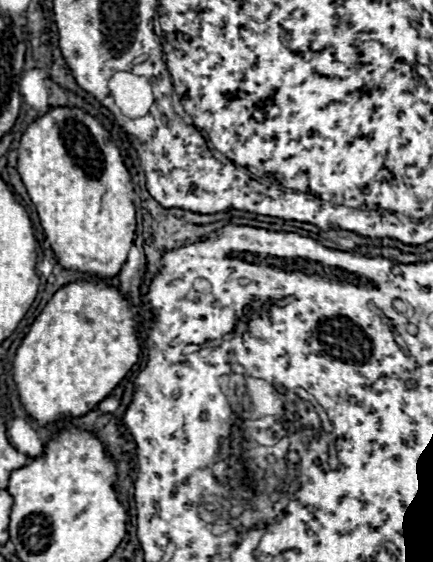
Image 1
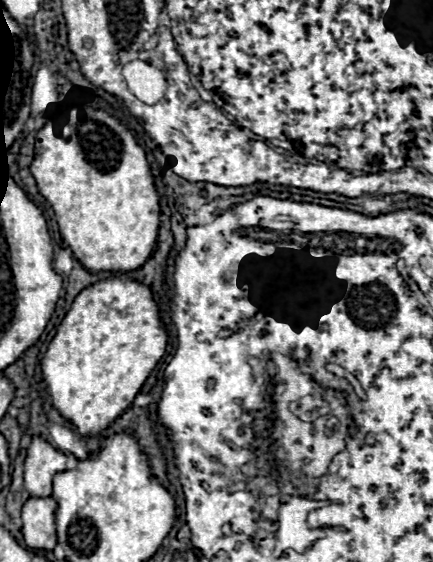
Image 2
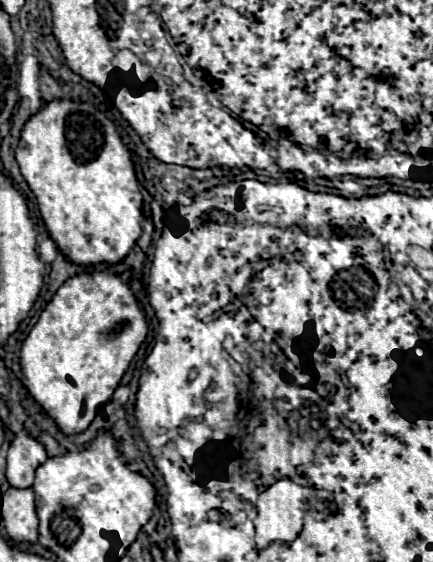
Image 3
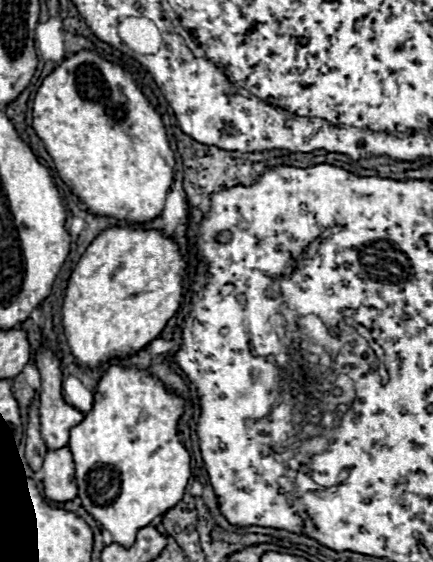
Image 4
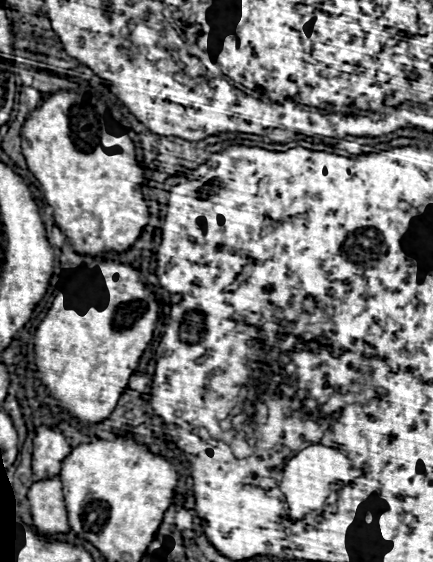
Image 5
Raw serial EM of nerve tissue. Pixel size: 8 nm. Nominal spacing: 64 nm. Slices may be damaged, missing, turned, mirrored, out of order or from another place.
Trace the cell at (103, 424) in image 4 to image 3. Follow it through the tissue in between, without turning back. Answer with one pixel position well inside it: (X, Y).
(90, 507)

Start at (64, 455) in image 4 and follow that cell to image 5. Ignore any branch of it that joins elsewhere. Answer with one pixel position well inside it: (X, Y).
(48, 508)

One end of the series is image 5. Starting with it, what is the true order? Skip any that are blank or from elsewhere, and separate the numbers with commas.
5, 3, 2, 1, 4

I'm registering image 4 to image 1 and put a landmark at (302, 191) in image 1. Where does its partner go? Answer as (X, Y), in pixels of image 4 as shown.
(331, 118)

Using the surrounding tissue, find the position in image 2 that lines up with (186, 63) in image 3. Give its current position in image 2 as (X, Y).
(200, 77)

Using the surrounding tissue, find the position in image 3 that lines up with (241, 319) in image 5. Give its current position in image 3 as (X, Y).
(225, 348)

